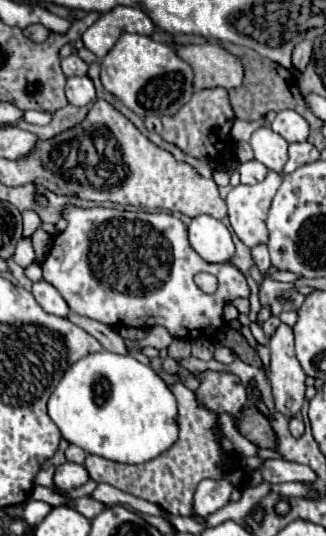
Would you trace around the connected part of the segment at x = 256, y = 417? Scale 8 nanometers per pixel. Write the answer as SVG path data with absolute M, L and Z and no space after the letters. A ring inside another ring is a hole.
M247 407L241 411L241 427L239 429L257 447L277 449L277 439L275 439L271 421L257 407Z

